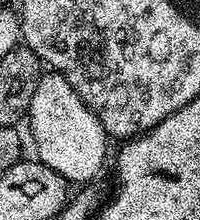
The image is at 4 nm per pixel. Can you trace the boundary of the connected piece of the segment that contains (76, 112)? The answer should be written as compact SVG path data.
M42 72L35 93L31 95L27 122L33 132L33 145L37 148L36 160L42 161L51 171L65 178L66 182L89 183L105 165L107 154L101 149L101 137L105 128L103 123L79 99L75 87L67 83L61 73Z

